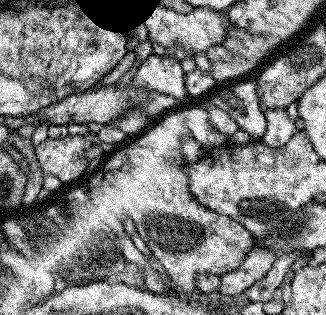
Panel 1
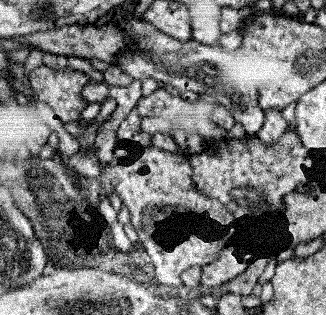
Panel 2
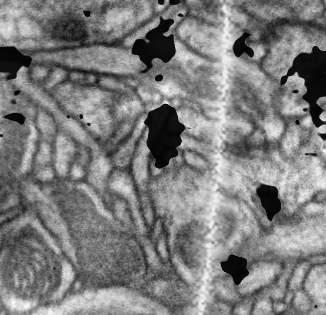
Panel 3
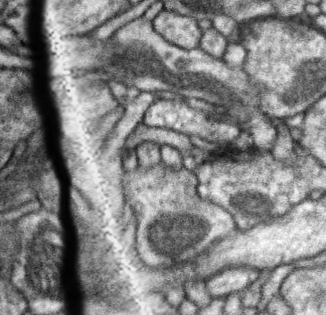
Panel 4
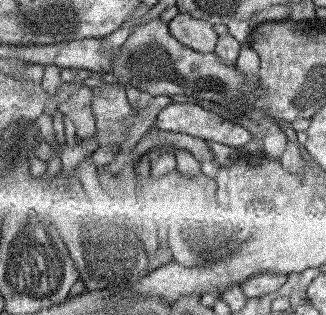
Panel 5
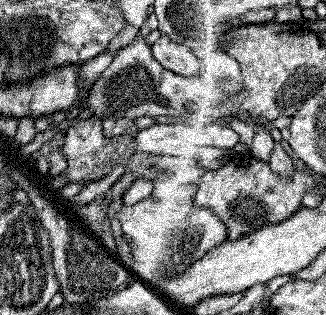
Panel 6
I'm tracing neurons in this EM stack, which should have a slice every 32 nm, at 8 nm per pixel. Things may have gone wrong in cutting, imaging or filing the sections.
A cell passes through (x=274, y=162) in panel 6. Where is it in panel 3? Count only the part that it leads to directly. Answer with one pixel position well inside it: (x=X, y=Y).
(x=292, y=139)

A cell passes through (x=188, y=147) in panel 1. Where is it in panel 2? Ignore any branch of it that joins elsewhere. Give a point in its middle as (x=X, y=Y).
(x=195, y=144)

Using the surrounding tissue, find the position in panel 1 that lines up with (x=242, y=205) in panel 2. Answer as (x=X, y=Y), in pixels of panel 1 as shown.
(x=254, y=216)

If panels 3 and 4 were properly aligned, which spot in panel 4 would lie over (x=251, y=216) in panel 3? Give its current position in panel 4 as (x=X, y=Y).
(x=226, y=220)

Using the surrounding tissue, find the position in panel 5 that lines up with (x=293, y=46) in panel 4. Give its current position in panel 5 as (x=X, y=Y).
(x=303, y=50)

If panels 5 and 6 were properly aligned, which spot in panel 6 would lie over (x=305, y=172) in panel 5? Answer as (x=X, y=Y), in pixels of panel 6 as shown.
(x=294, y=171)

